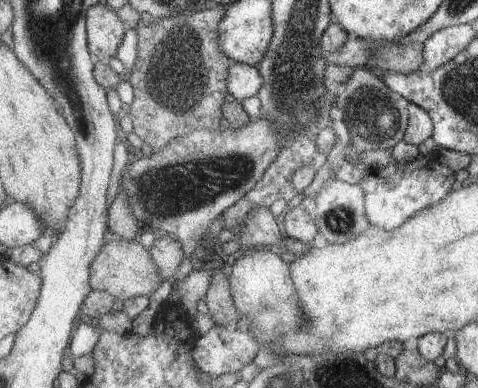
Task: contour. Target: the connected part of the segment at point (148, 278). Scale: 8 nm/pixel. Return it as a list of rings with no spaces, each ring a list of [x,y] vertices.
[[[111,240],[105,244],[103,252],[97,256],[97,260],[91,264],[91,284],[93,290],[99,292],[111,292],[115,298],[127,302],[131,298],[145,298],[145,296],[161,296],[165,292],[165,284],[159,272],[159,266],[155,264],[151,250],[139,242],[127,242],[127,240]]]

